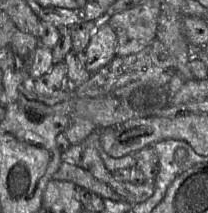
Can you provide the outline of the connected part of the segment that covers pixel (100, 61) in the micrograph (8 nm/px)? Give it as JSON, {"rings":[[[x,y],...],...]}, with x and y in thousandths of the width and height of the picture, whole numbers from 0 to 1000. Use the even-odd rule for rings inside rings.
{"rings":[[[486,99],[438,169],[433,197],[409,235],[413,324],[457,343],[529,296],[563,235],[563,169],[524,108]]]}

